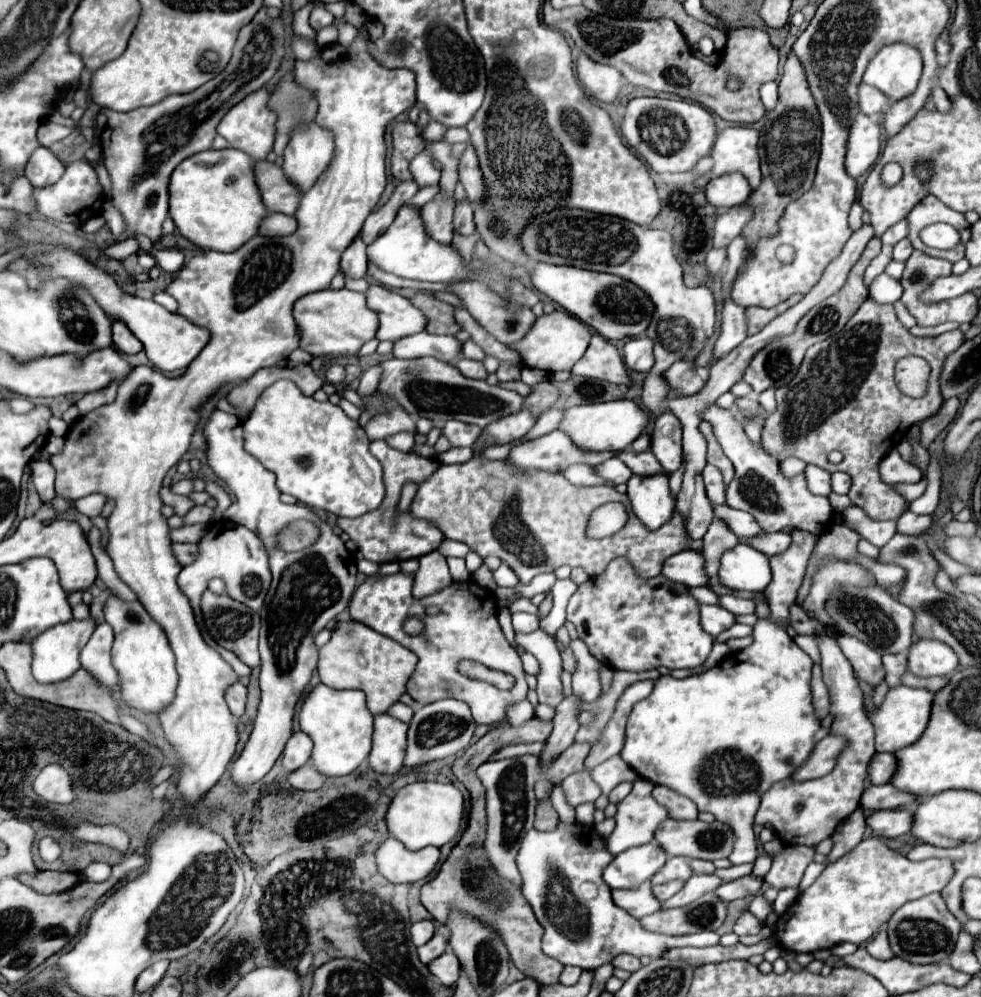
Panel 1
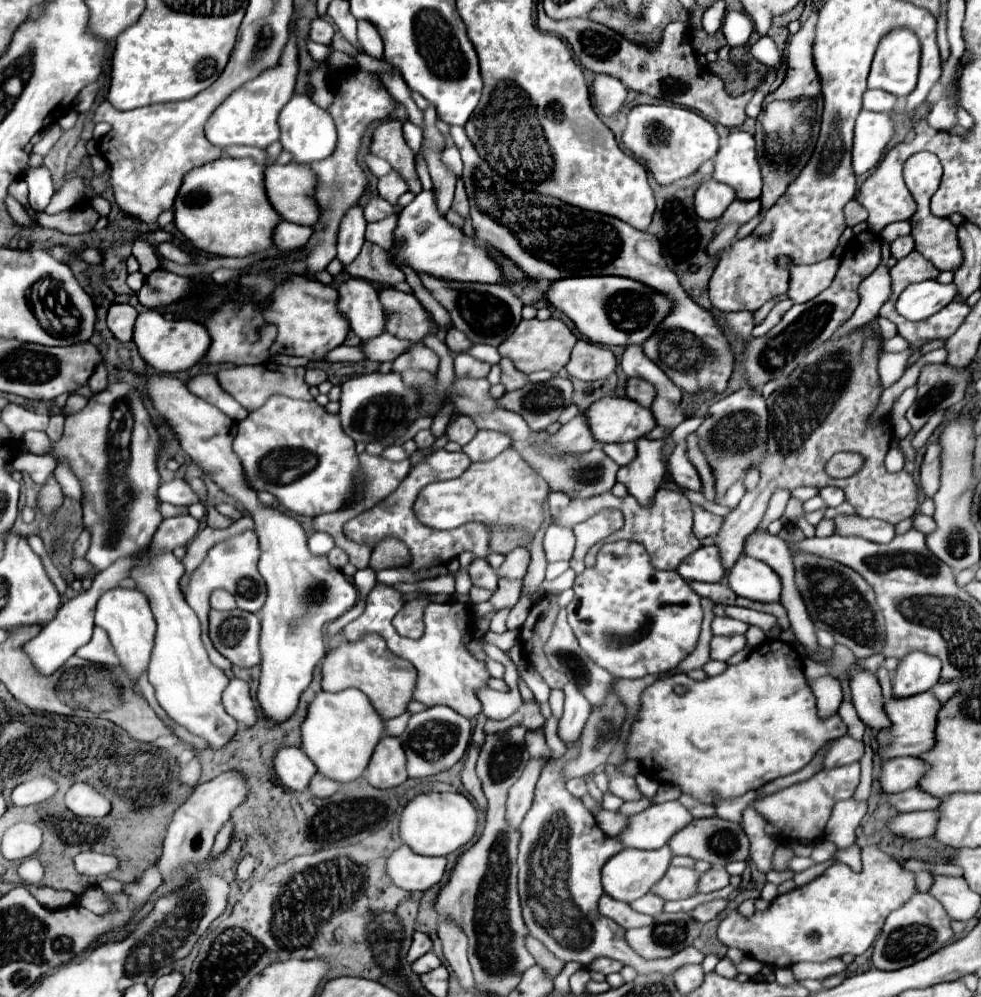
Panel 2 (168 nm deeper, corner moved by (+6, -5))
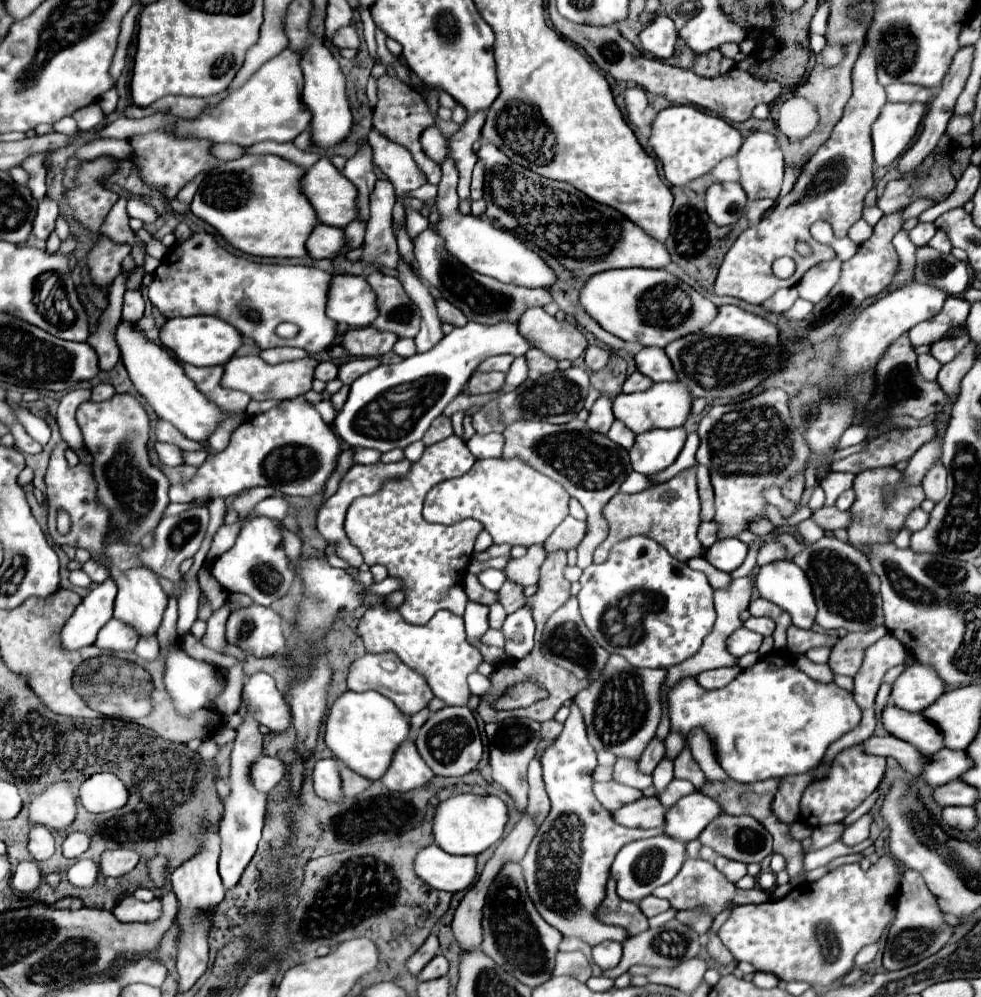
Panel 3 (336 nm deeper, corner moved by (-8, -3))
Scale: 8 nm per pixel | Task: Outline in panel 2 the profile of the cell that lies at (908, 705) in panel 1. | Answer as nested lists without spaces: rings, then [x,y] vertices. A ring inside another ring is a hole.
[[[927,691],[909,699],[889,699],[885,703],[885,711],[891,719],[891,727],[879,731],[877,735],[877,743],[879,743],[879,755],[881,759],[891,759],[891,757],[899,757],[899,755],[919,755],[927,749],[931,749],[933,739],[935,739],[935,725],[937,725],[937,711],[939,711],[941,703],[937,701],[937,697]]]

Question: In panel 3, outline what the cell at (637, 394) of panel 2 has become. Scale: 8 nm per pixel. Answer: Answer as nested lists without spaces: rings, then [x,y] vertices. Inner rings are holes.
[[[635,371],[627,381],[625,381],[625,385],[623,385],[623,393],[637,393],[637,391],[645,391],[645,389],[649,389],[653,383],[651,383],[651,379],[649,377],[645,377],[643,373],[639,373],[639,371]]]

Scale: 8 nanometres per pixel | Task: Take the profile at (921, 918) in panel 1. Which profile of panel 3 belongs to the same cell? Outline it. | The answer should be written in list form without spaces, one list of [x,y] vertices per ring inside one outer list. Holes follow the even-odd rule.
[[[905,871],[897,893],[897,915],[889,927],[889,937],[883,953],[883,967],[887,971],[899,971],[923,961],[945,947],[951,933],[953,927],[943,921],[943,911],[939,909],[933,893],[927,889],[923,877],[917,871]]]

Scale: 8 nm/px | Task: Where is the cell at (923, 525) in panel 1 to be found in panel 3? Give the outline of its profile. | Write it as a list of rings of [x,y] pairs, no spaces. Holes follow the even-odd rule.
[[[821,507],[811,515],[811,519],[819,527],[823,527],[825,531],[831,531],[831,529],[839,529],[839,527],[847,529],[849,521],[851,521],[851,515],[847,511],[839,511],[837,507]]]

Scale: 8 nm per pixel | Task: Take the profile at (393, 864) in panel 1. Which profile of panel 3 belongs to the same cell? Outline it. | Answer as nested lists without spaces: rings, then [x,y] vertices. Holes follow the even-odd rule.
[[[437,845],[425,847],[415,859],[415,873],[433,889],[457,893],[467,889],[475,875],[475,857],[449,855]]]

